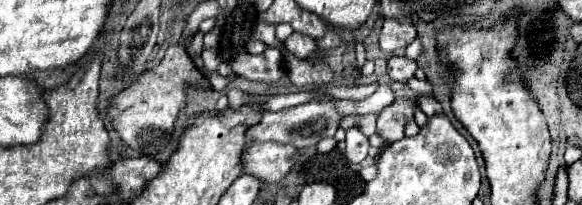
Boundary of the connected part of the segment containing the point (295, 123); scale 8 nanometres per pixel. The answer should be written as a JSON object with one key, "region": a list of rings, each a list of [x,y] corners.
{"region":[[[311,101],[311,103],[303,103],[297,107],[289,107],[289,109],[281,109],[281,111],[263,111],[259,123],[251,125],[245,133],[249,145],[251,143],[281,143],[281,145],[293,145],[297,149],[303,147],[315,147],[317,141],[325,139],[325,137],[333,137],[335,131],[339,129],[339,113],[335,111],[333,105],[329,103],[321,103],[321,101]]]}

